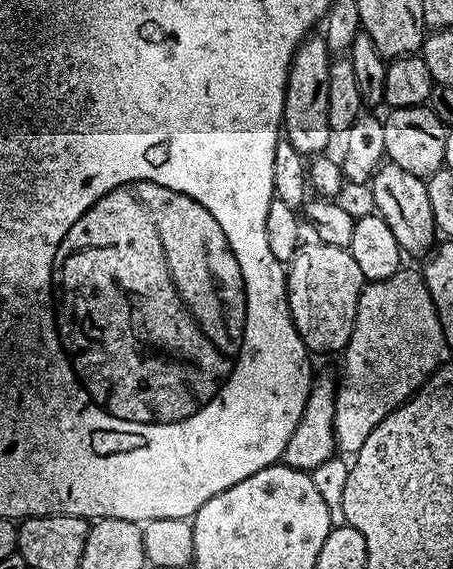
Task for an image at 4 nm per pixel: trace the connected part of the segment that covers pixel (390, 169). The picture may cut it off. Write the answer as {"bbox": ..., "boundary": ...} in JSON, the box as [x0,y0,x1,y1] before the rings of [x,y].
{"bbox":[369,161,436,255],"boundary":[[[387,161],[375,171],[369,184],[372,188],[372,196],[376,196],[374,209],[382,217],[384,224],[392,228],[392,236],[396,236],[396,244],[403,255],[426,253],[429,255],[435,245],[436,227],[432,206],[429,203],[427,183],[417,178],[415,174],[404,172],[404,168],[400,168],[396,163]]]}

